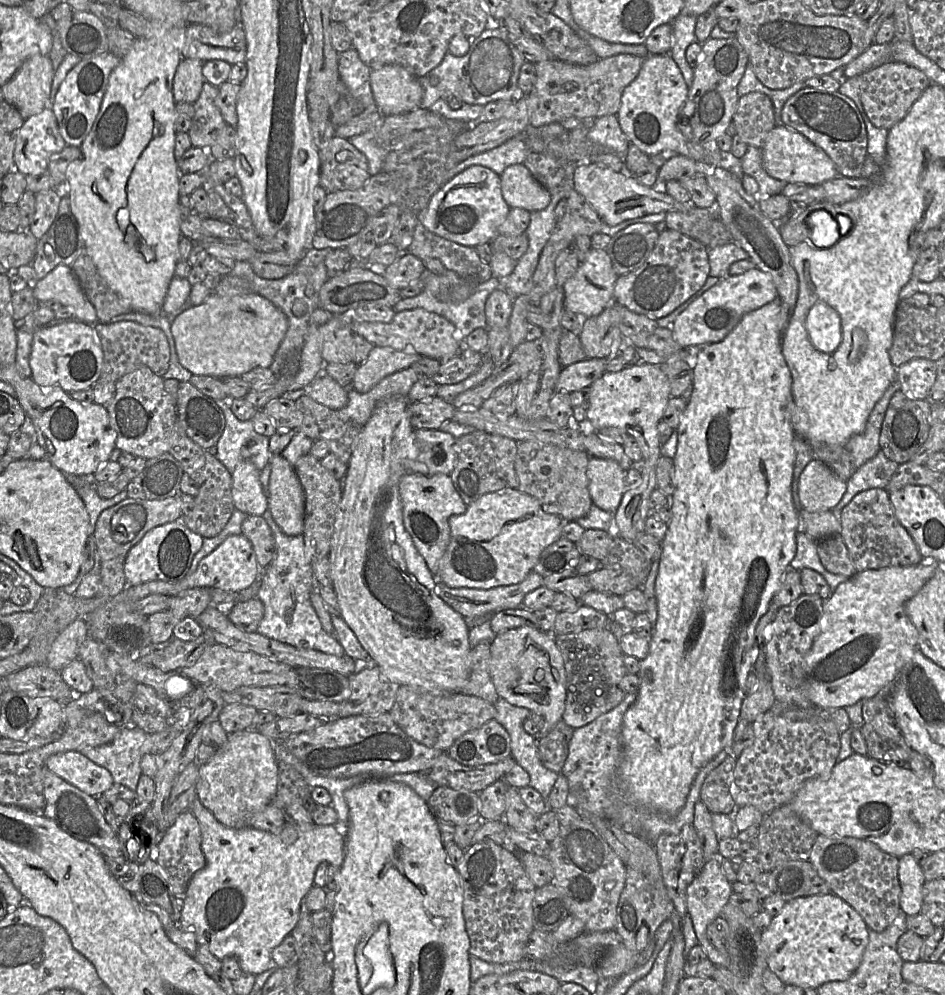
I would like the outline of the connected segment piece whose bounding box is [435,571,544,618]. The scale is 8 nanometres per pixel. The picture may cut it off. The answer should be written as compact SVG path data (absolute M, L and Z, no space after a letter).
M531 571L520 583L491 589L451 588L437 581L435 593L464 618L488 615L522 606L524 597L543 585L544 578Z

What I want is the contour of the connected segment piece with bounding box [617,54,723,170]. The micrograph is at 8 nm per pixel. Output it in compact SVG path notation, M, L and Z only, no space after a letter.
M670 54L648 55L637 77L623 91L617 119L629 142L648 156L662 154L667 160L675 155L684 155L710 170L719 166L723 159L716 142L693 143L677 127L678 115L688 99L688 91L682 72Z

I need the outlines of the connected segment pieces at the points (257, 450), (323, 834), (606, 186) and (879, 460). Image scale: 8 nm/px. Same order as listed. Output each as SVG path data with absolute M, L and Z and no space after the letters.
M215 400L225 417L225 428L217 442L216 458L232 474L243 460L250 460L259 471L270 463L269 437L259 434L252 420L240 421L232 412L229 400Z
M197 796L190 805L190 811L196 817L200 825L205 866L192 877L188 884L178 926L183 930L194 930L198 945L206 946L218 959L235 958L243 972L254 975L261 974L269 968L272 950L278 946L287 935L291 934L295 927L299 919L301 902L314 886L313 880L318 865L322 862L327 862L329 865L341 867L343 864L345 859L345 833L339 827L335 826L314 826L310 830L302 830L300 827L288 823L286 823L281 832L277 834L254 828L231 829L217 821L213 814L201 804Z
M592 161L582 162L574 171L574 189L589 202L602 221L610 226L652 213L668 211L688 213L696 207L691 198L689 202L675 200L662 191L661 185L648 187L640 184L625 165L621 171L614 171Z
M882 451L859 467L852 477L846 481L846 491L838 505L830 510L840 515L841 510L858 493L872 489L887 487L899 464L888 459Z

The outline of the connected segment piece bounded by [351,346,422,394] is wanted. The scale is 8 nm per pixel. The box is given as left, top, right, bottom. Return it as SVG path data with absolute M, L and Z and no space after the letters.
M374 346L367 359L357 366L351 387L361 394L367 393L381 380L410 367L421 357L413 351Z

